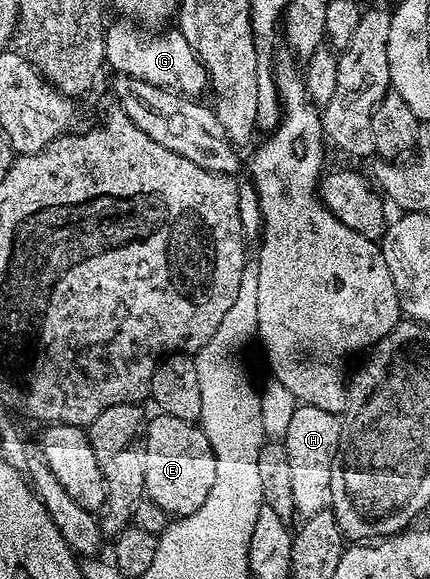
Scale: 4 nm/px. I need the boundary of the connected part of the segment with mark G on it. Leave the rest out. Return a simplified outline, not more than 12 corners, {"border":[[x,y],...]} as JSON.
{"border":[[107,25],[106,66],[197,99],[208,75],[177,32]]}

